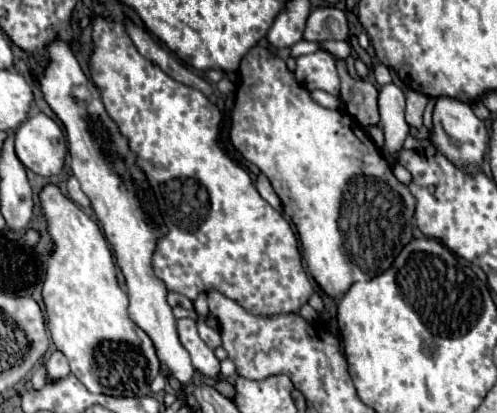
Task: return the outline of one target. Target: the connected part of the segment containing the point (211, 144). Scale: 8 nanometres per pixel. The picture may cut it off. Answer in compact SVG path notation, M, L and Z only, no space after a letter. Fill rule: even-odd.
M96 17L92 23L92 37L94 51L88 59L90 77L102 95L108 115L128 139L128 147L136 155L138 167L146 175L154 197L160 201L160 213L168 227L168 233L158 239L152 257L154 275L164 281L168 291L186 295L190 301L194 301L198 293L220 291L252 315L272 317L280 313L298 313L314 293L302 267L298 239L290 223L260 197L250 175L218 147L218 107L198 89L174 81L162 73L158 65L146 61L134 47L122 23Z

